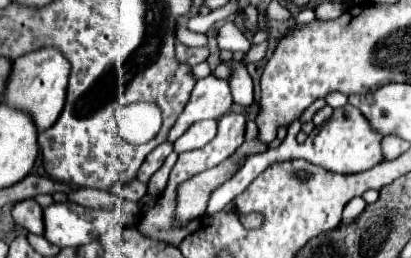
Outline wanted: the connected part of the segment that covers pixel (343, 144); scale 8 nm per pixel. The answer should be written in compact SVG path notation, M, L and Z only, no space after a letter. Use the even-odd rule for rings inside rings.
M346 103L344 107L340 109L334 109L332 117L318 129L314 129L308 139L298 145L296 137L294 137L294 131L290 129L284 143L278 147L278 149L269 148L264 153L254 155L254 159L246 159L244 167L238 171L238 175L234 179L230 179L230 183L224 183L218 191L214 191L212 199L210 199L210 207L206 213L214 213L214 211L220 211L222 207L226 207L236 195L240 195L250 183L252 179L262 173L270 163L276 163L278 159L296 159L296 157L302 157L302 159L308 159L310 163L314 165L320 165L328 171L338 171L338 173L360 173L360 171L366 171L374 165L378 165L384 155L382 155L382 147L380 147L380 139L382 135L378 135L368 119L350 103Z

